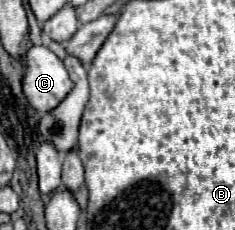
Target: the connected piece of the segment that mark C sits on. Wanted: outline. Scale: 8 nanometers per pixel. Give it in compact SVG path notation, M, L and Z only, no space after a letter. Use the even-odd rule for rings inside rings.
M32 45L26 53L22 87L30 105L40 113L48 113L72 91L72 79L64 63L48 47Z

